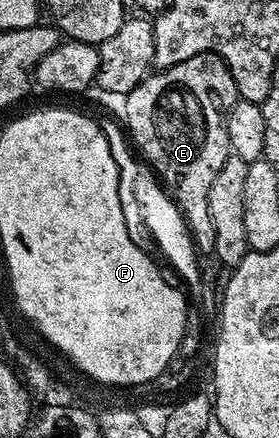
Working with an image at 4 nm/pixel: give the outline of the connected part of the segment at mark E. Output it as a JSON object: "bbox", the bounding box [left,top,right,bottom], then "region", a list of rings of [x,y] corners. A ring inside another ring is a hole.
{"bbox":[123,52,237,255],"region":[[[211,52],[194,56],[169,70],[149,73],[123,99],[127,133],[180,210],[201,255],[214,251],[214,224],[210,224],[206,199],[214,176],[218,176],[230,153],[224,119],[237,100],[232,73]]]}

